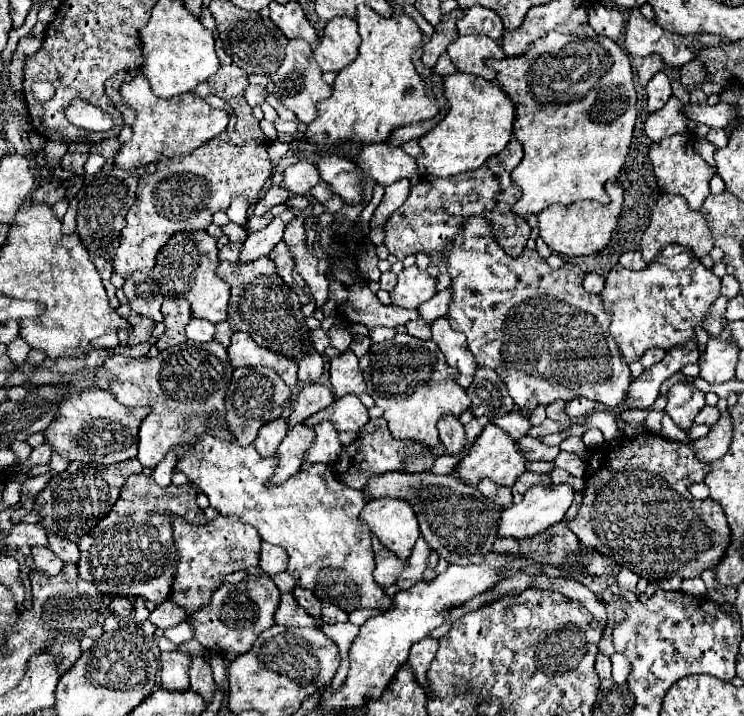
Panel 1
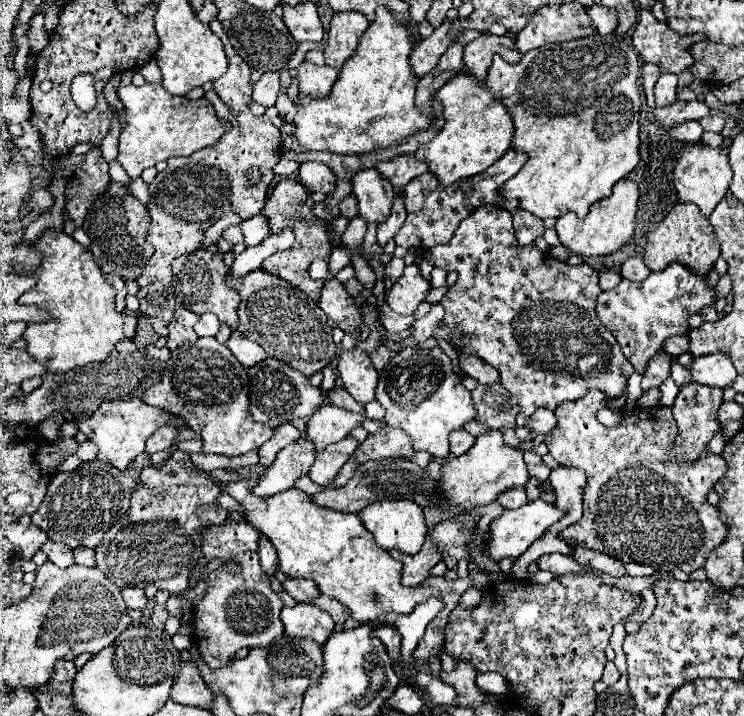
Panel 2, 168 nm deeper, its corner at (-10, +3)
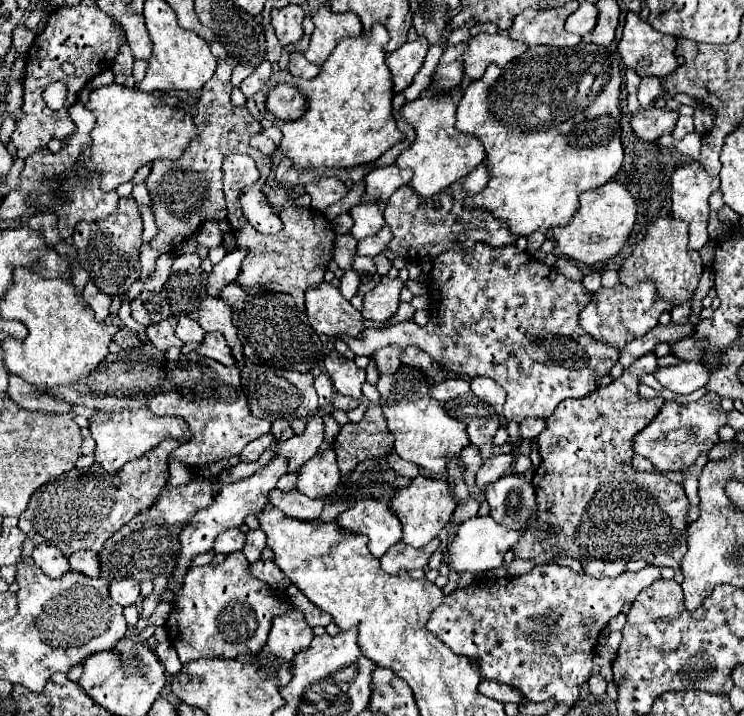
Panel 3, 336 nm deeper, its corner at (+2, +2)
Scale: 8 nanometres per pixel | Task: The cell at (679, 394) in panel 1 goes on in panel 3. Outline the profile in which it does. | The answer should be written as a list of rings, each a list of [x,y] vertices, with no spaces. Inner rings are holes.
[[[708,392],[692,404],[664,402],[658,416],[642,432],[636,434],[632,446],[636,454],[652,460],[658,472],[686,470],[698,460],[698,456],[708,454],[712,446],[720,442],[718,430],[722,426],[726,426],[726,410],[720,406],[720,396]]]

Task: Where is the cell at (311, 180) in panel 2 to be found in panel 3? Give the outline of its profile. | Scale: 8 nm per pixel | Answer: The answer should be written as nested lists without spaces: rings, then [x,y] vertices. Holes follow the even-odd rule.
[[[322,176],[314,182],[310,182],[304,190],[312,196],[312,208],[316,208],[316,210],[324,210],[348,194],[342,180],[328,178],[328,176]]]

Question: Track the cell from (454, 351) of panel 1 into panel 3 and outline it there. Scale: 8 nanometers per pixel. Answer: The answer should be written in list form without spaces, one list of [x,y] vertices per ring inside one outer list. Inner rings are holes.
[[[482,376],[472,378],[470,386],[472,386],[472,392],[474,392],[480,400],[488,402],[490,406],[494,406],[496,414],[500,416],[500,424],[506,428],[506,426],[508,426],[508,420],[506,420],[504,414],[502,414],[502,406],[504,406],[504,398],[506,398],[504,390],[502,390],[494,380],[488,380],[488,378],[482,378]]]

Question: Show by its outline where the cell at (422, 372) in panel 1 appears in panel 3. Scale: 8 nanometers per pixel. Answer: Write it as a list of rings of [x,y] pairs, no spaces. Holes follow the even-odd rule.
[[[402,366],[396,374],[380,376],[376,388],[380,392],[380,406],[388,420],[388,430],[396,440],[396,454],[418,468],[432,472],[432,476],[444,476],[446,460],[460,458],[460,452],[470,446],[464,422],[450,418],[444,412],[442,402],[430,398],[430,384],[426,382],[424,372],[418,368]]]

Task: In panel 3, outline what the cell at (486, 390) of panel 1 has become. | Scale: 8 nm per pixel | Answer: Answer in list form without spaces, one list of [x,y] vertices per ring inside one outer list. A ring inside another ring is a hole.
[[[474,394],[446,400],[442,406],[448,412],[448,416],[466,424],[470,444],[478,448],[478,452],[484,460],[504,454],[504,452],[512,452],[510,446],[494,446],[492,444],[492,438],[494,438],[496,430],[500,428],[500,418],[492,410],[492,406],[488,406]]]

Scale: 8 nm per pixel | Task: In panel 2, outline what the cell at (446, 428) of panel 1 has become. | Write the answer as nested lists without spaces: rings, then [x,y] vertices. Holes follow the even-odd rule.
[[[464,429],[452,431],[452,433],[450,433],[450,453],[452,453],[454,457],[464,455],[464,453],[474,445],[474,441],[476,441],[476,439],[474,439],[468,431],[464,431]]]

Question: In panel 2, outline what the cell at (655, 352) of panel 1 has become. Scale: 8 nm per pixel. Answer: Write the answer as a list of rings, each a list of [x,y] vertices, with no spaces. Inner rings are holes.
[[[680,335],[680,337],[670,337],[668,341],[664,341],[664,345],[662,345],[660,351],[668,353],[672,359],[676,359],[678,355],[682,355],[682,353],[688,351],[688,337],[684,337],[684,335]]]

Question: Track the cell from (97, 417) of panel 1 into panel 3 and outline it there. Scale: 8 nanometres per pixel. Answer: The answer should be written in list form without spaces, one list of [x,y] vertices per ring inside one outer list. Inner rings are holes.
[[[146,406],[140,410],[122,410],[122,412],[98,412],[92,420],[88,430],[92,432],[92,438],[96,440],[96,464],[102,466],[106,472],[116,474],[122,470],[122,466],[134,458],[142,458],[146,456],[152,448],[156,448],[162,440],[172,438],[172,440],[180,440],[180,442],[190,442],[192,440],[192,432],[188,428],[188,424],[178,418],[160,418],[156,414],[152,414]]]

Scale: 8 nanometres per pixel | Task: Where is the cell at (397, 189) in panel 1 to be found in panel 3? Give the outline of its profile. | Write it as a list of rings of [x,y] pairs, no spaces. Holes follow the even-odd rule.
[[[384,226],[376,236],[368,236],[358,242],[358,254],[360,256],[376,256],[386,250],[390,240],[392,240],[392,232],[388,226]]]

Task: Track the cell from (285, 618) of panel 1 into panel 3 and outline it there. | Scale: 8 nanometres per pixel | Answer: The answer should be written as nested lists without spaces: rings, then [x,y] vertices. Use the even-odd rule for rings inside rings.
[[[292,610],[284,616],[278,616],[272,622],[272,630],[268,636],[268,642],[264,644],[260,658],[264,656],[276,656],[286,662],[292,662],[292,658],[310,646],[312,642],[312,628],[306,624],[304,614],[300,610]]]

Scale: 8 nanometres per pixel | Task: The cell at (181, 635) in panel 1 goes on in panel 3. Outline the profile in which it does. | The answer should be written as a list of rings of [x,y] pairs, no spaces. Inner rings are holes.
[[[162,642],[162,644],[158,644],[158,648],[156,648],[156,656],[158,656],[158,660],[162,662],[162,666],[166,668],[168,674],[174,676],[174,674],[180,672],[182,662],[178,660],[178,654],[176,654],[176,650],[174,650],[174,646],[172,646],[170,642]]]

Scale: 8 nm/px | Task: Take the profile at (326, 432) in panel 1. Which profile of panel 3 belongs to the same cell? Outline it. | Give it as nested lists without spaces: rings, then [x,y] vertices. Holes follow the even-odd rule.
[[[334,450],[312,456],[298,472],[296,490],[308,498],[328,498],[340,486],[340,470]]]

